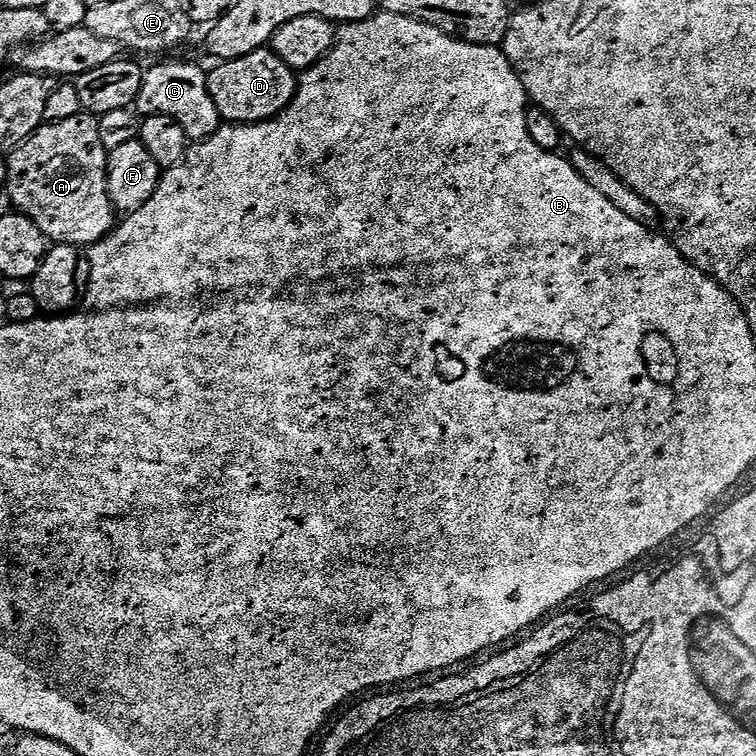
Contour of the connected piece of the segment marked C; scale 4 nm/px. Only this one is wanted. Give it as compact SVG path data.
M168 60L165 64L154 65L153 68L145 67L142 90L138 90L138 98L134 108L141 117L165 116L166 118L174 118L174 122L178 122L178 126L182 126L182 130L186 130L188 139L192 142L208 140L222 126L218 106L214 106L214 98L210 98L208 72L205 69L200 69L196 64L187 64L184 60Z

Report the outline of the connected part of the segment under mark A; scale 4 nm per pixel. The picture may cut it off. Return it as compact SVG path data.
M81 114L74 118L66 118L66 122L57 124L43 123L40 129L11 149L7 157L8 183L6 191L12 204L21 216L28 216L42 230L49 241L58 244L75 244L91 246L108 235L118 223L118 213L110 202L110 194L106 186L108 173L108 154L99 137L99 119L91 114Z

